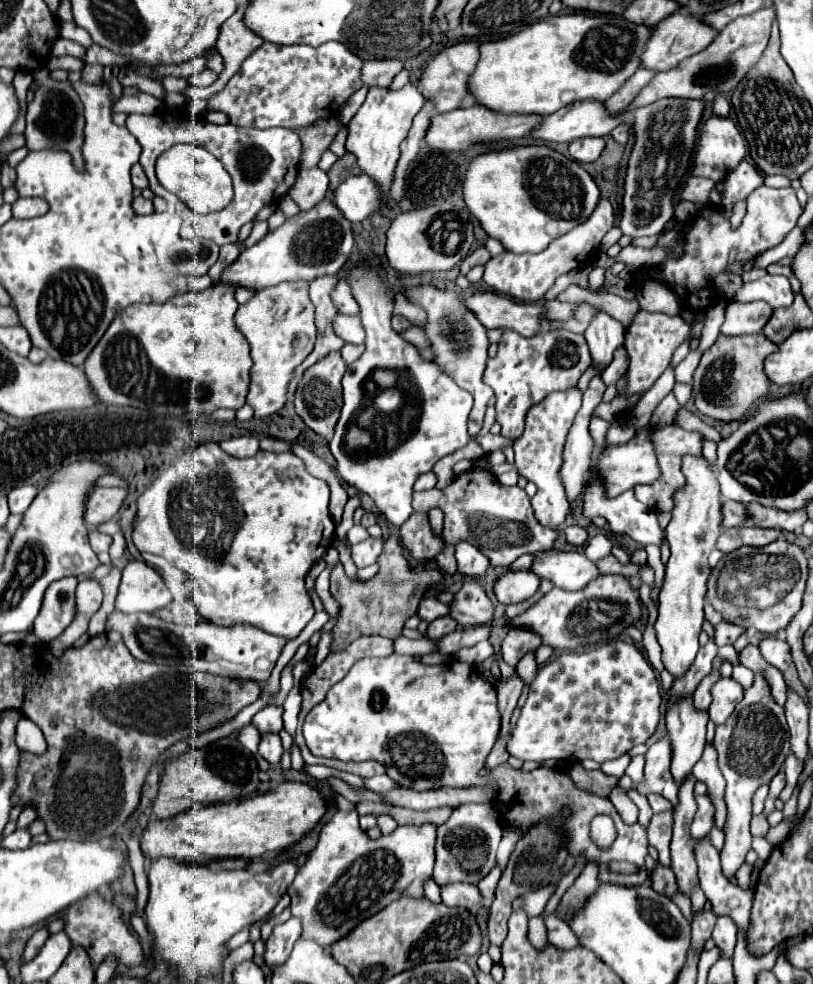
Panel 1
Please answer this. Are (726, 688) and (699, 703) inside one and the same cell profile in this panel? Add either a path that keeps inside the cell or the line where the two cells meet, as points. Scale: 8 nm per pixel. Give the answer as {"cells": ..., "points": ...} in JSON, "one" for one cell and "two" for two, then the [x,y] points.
{"cells":"two","points":[[707,712],[712,702],[712,696],[710,693],[711,688],[714,686],[714,683],[719,678],[721,678]]}

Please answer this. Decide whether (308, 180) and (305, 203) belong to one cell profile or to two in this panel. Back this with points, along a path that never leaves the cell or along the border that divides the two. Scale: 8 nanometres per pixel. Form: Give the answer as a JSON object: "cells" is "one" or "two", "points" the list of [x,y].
{"cells":"one","points":[[303,200]]}

